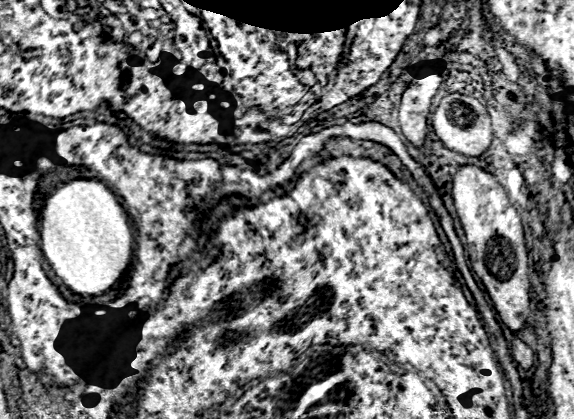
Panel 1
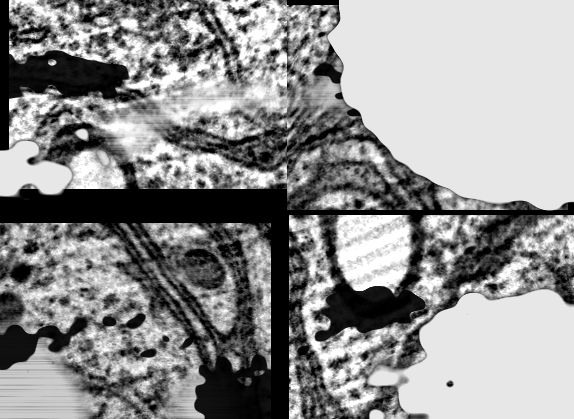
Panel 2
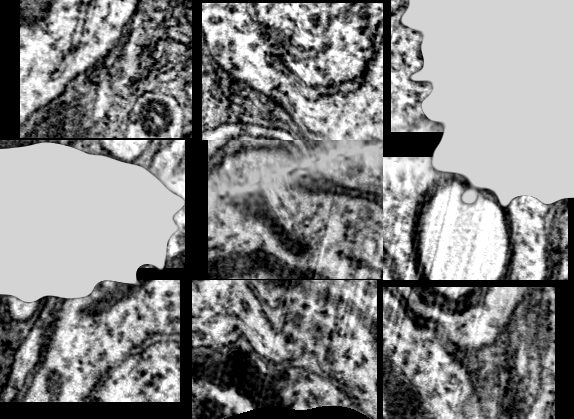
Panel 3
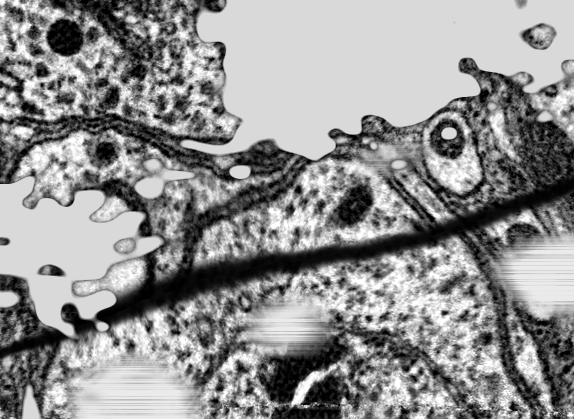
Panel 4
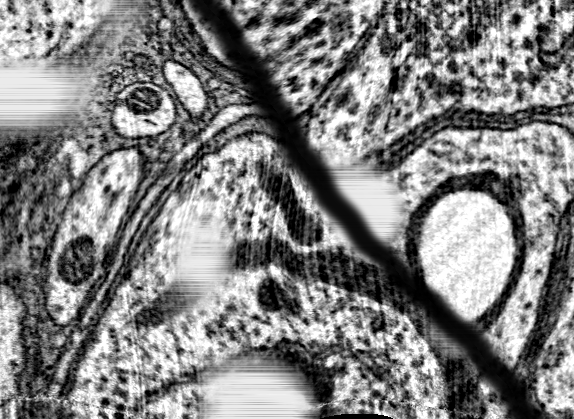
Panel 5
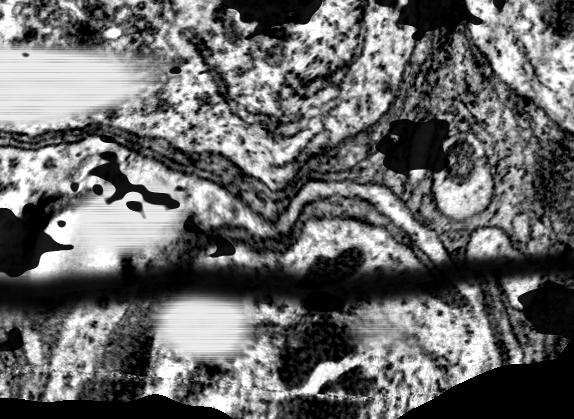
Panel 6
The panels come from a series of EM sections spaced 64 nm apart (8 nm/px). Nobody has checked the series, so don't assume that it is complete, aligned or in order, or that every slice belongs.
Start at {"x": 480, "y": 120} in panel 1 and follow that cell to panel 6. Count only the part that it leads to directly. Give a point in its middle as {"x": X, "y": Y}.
{"x": 463, "y": 183}

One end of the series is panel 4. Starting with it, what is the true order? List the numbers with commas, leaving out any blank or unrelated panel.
4, 3, 6, 5, 1, 2

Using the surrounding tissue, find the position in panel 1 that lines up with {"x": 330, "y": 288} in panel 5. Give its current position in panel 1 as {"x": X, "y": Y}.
{"x": 269, "y": 307}

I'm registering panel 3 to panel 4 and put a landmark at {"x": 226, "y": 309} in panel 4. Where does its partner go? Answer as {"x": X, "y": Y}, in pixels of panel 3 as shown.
{"x": 323, "y": 336}

